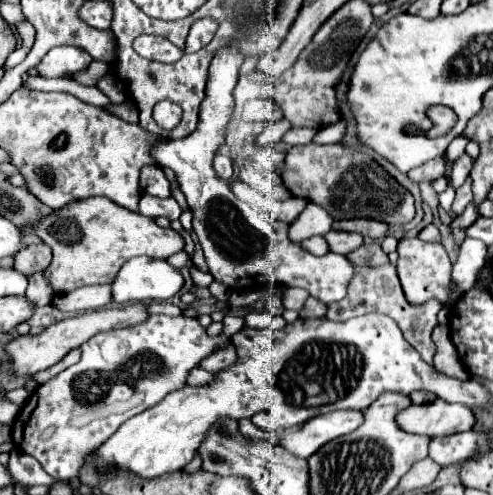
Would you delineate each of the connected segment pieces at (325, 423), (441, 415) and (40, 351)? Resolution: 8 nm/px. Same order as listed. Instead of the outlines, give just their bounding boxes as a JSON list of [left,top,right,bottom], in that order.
[[280,411,362,457],[396,399,476,437],[8,303,148,375]]

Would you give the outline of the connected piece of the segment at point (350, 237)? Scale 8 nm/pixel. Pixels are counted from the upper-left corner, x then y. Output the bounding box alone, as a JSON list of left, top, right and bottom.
[326,231,362,255]

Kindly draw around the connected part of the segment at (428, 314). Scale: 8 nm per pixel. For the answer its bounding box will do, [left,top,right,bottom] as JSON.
[326,263,440,367]

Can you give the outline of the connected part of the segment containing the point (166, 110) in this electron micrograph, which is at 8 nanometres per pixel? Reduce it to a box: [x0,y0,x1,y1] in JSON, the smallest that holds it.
[152,101,182,131]

